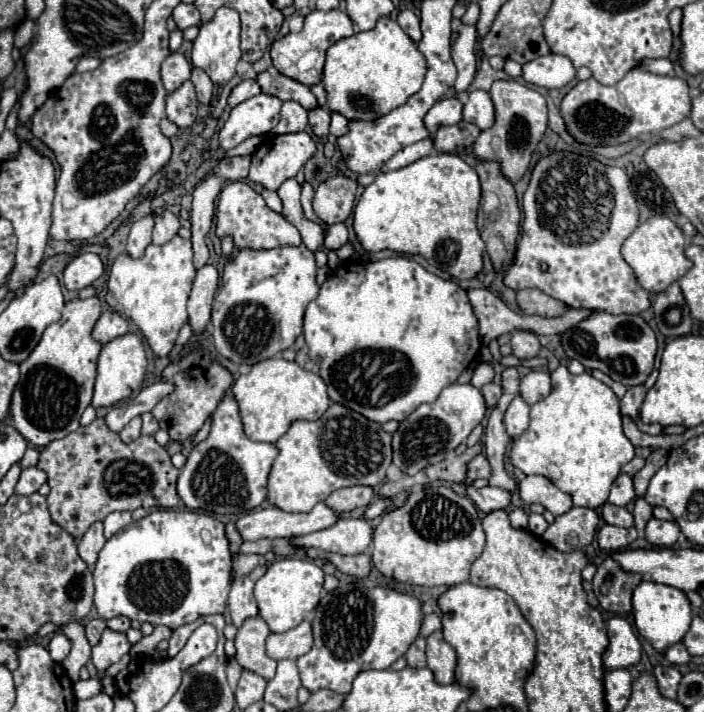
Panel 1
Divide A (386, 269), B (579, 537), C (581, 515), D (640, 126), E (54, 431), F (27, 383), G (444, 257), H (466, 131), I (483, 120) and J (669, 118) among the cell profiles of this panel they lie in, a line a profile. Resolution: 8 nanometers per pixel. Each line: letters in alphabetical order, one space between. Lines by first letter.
A
B C
D J
E F
G
H
I

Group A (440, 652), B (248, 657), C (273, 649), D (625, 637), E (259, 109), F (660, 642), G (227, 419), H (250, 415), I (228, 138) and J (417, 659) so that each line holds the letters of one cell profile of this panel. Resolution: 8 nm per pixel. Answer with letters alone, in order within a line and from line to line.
A
B
C
D
E I
F
G
H
J

